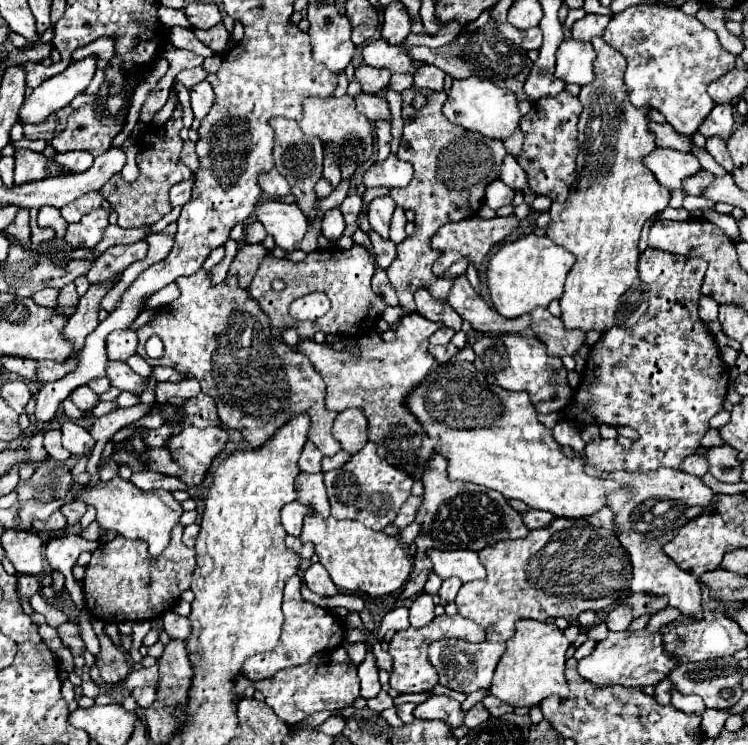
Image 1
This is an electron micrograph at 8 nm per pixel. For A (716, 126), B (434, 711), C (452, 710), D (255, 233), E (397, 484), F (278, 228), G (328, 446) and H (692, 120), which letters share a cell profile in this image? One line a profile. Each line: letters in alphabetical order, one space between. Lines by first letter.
A
B C
D
E
F
G
H

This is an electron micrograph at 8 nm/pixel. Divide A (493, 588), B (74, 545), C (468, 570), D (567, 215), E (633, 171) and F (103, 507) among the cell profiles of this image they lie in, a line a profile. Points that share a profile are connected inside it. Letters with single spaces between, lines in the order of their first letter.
A
B
C
D E
F

